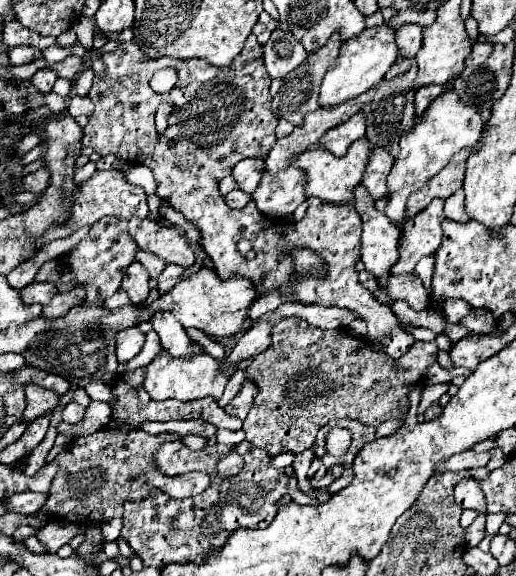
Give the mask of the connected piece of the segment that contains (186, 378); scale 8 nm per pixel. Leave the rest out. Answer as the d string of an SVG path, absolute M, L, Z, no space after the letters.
M161 351L147 367L145 367L145 391L151 395L153 401L165 401L165 399L177 399L177 401L193 401L203 397L219 399L223 395L227 375L217 371L219 361L215 361L207 353L193 355L189 359L175 359L167 351Z

